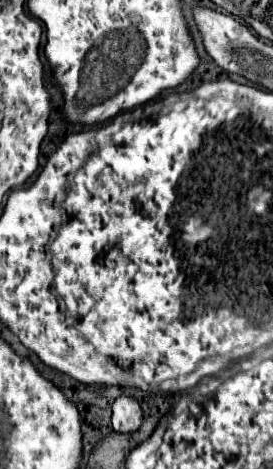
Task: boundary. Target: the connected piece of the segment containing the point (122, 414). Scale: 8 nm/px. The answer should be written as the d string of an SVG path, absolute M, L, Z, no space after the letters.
M121 395L113 403L111 427L115 433L135 433L143 423L143 413L133 397Z

